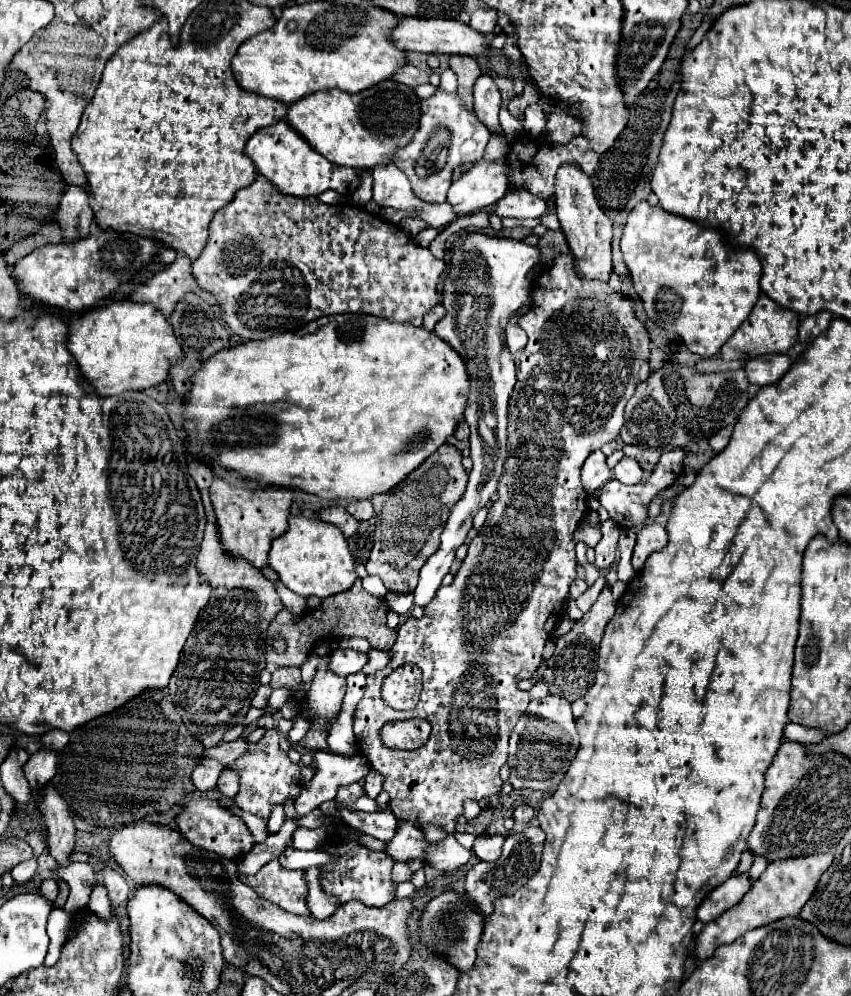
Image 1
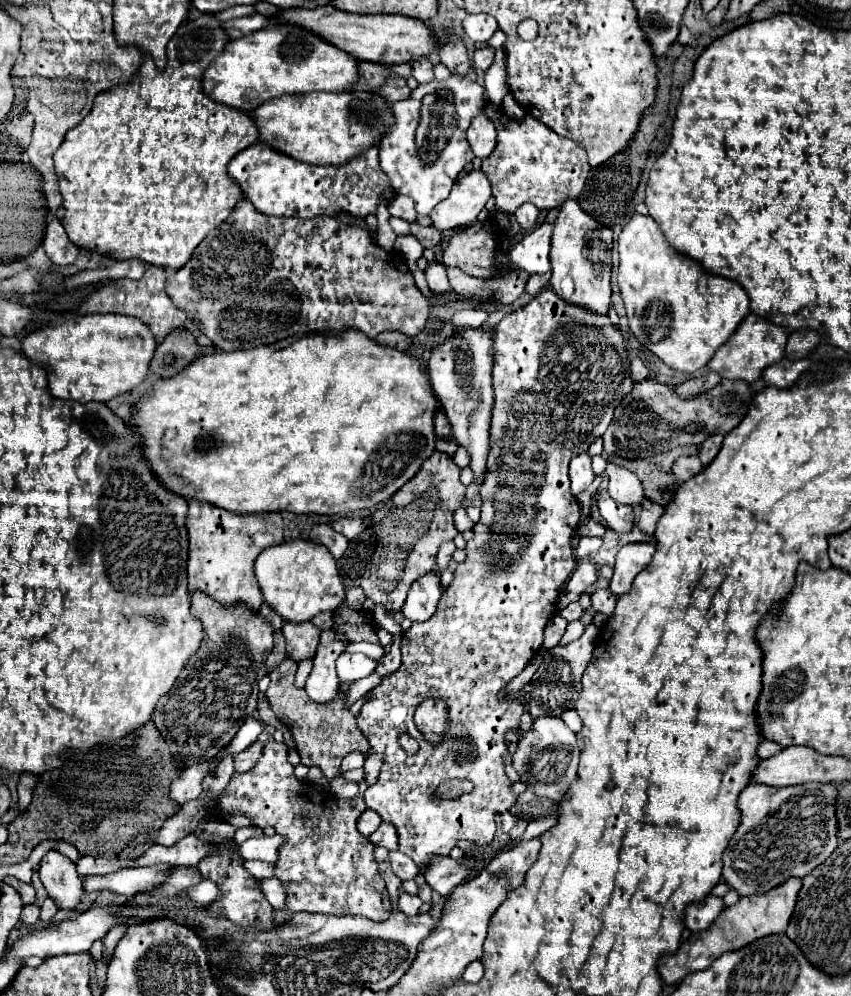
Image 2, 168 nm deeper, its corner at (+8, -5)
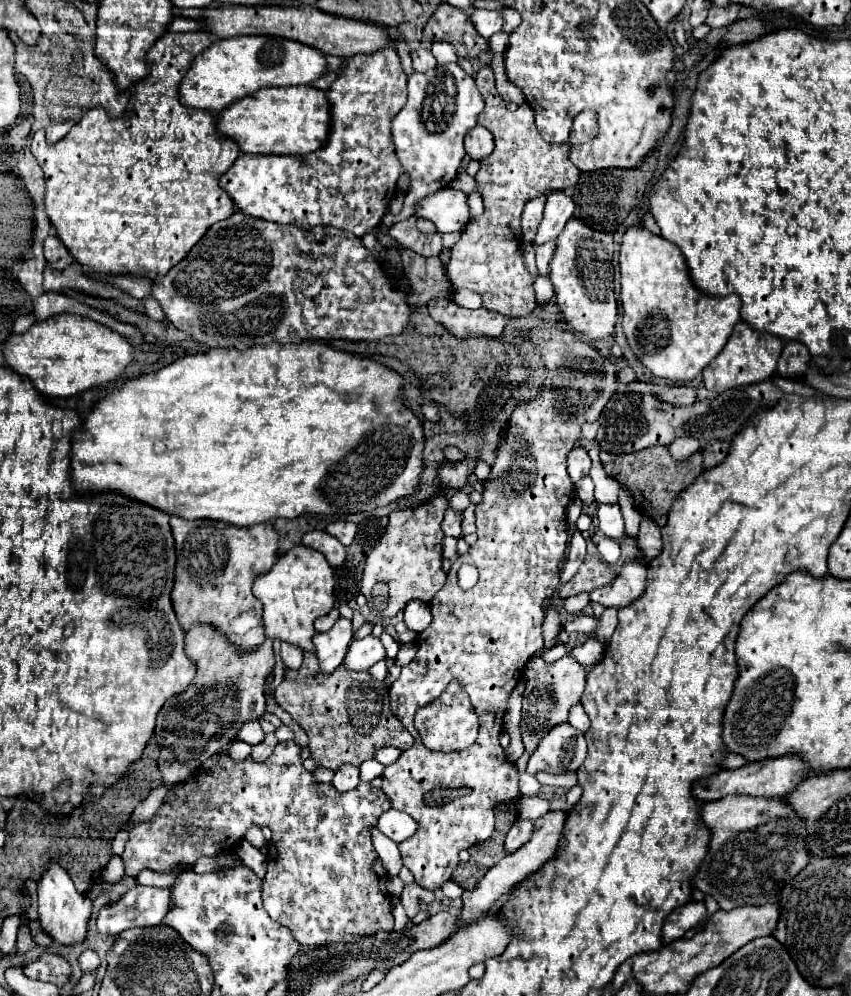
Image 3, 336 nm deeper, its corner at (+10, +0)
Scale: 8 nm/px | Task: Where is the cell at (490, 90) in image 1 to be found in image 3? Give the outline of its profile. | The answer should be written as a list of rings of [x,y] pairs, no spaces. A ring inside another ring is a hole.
[[[475,126],[467,136],[465,136],[465,152],[469,154],[471,160],[483,160],[493,152],[493,136],[487,128]]]

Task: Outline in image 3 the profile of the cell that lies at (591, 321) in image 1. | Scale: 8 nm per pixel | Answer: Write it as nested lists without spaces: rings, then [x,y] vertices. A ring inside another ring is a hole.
[[[543,322],[543,328],[533,332],[531,342],[535,344],[535,350],[539,352],[539,356],[543,358],[543,362],[547,362],[547,366],[549,366],[549,362],[561,362],[561,368],[567,368],[567,366],[583,366],[583,370],[565,370],[565,376],[567,376],[567,378],[577,378],[577,380],[601,382],[601,384],[607,384],[607,390],[583,390],[583,396],[575,396],[575,392],[563,392],[563,390],[545,386],[545,388],[543,388],[543,396],[539,396],[537,400],[533,400],[533,402],[529,402],[529,404],[519,404],[519,406],[513,410],[515,424],[511,424],[511,428],[507,428],[505,438],[503,438],[501,444],[499,444],[497,462],[495,462],[495,466],[491,468],[491,474],[489,474],[489,478],[487,478],[487,482],[485,482],[483,502],[475,508],[475,518],[477,518],[475,524],[477,524],[477,536],[479,536],[479,540],[475,542],[475,546],[469,548],[467,554],[459,556],[459,558],[453,562],[453,566],[451,566],[451,570],[449,570],[449,574],[447,574],[447,582],[445,582],[445,586],[441,588],[441,598],[435,598],[435,600],[431,600],[431,604],[429,604],[429,606],[431,606],[431,612],[433,612],[433,622],[429,624],[429,628],[427,628],[423,634],[417,636],[417,638],[419,638],[417,660],[411,660],[407,666],[403,666],[403,668],[401,668],[401,676],[399,676],[399,678],[391,684],[391,688],[389,688],[391,708],[393,708],[393,712],[395,712],[395,716],[405,724],[405,728],[407,728],[409,732],[415,730],[415,728],[413,728],[413,716],[415,716],[415,712],[419,710],[419,707],[427,705],[439,697],[441,692],[443,692],[443,688],[445,688],[453,678],[457,678],[457,680],[465,686],[465,690],[467,690],[467,694],[469,694],[469,698],[471,698],[471,702],[473,702],[473,706],[475,706],[475,712],[477,712],[477,716],[479,716],[479,738],[477,738],[475,744],[469,746],[467,750],[461,750],[461,752],[433,752],[433,750],[429,750],[429,748],[423,746],[423,742],[419,740],[419,736],[415,736],[413,748],[405,750],[403,756],[401,756],[395,764],[387,766],[387,768],[385,768],[385,774],[383,774],[383,784],[381,784],[381,788],[383,788],[383,792],[387,794],[387,798],[391,800],[391,806],[397,808],[397,810],[405,810],[409,816],[413,816],[413,818],[419,822],[417,834],[415,834],[411,840],[405,840],[403,844],[399,844],[399,850],[401,850],[405,868],[409,868],[409,870],[413,872],[413,876],[415,876],[415,882],[417,882],[419,886],[427,888],[427,890],[439,890],[439,888],[451,878],[453,870],[455,870],[457,864],[459,864],[459,852],[461,852],[463,848],[469,848],[469,846],[477,844],[479,840],[487,840],[487,836],[491,836],[491,832],[493,832],[493,822],[495,822],[495,816],[493,816],[493,806],[495,806],[495,804],[499,804],[499,802],[503,802],[503,800],[519,800],[519,798],[521,798],[519,788],[517,788],[517,768],[515,768],[511,762],[507,762],[505,752],[503,752],[503,748],[499,746],[499,734],[501,734],[501,730],[503,730],[503,714],[505,714],[505,710],[507,710],[509,694],[511,694],[513,688],[517,686],[517,682],[519,682],[519,678],[521,678],[521,672],[525,670],[525,664],[531,660],[531,656],[533,656],[539,648],[543,648],[541,622],[545,620],[547,600],[549,600],[549,598],[555,594],[555,590],[559,588],[559,568],[563,568],[563,560],[565,560],[565,552],[567,552],[567,540],[569,540],[565,508],[567,508],[567,504],[571,502],[571,494],[573,494],[573,482],[571,482],[571,478],[569,478],[569,474],[567,474],[567,454],[569,454],[569,450],[577,444],[577,440],[579,440],[579,436],[581,436],[581,426],[583,426],[585,422],[595,422],[595,420],[599,418],[603,406],[607,404],[607,400],[611,398],[611,394],[613,394],[613,392],[617,390],[617,386],[619,386],[619,382],[617,382],[617,378],[615,378],[615,372],[613,372],[615,366],[613,366],[609,360],[601,358],[599,352],[597,352],[593,346],[579,342],[573,332],[569,332],[569,330],[567,330],[567,332],[559,330],[559,328],[557,328],[557,322],[553,322],[553,324]],[[465,562],[475,564],[475,566],[479,568],[479,582],[477,582],[471,590],[461,590],[459,584],[457,584],[457,570],[459,570],[459,566],[465,564]],[[433,788],[469,788],[471,794],[469,794],[469,796],[463,796],[463,798],[457,798],[457,800],[453,800],[453,802],[449,802],[449,804],[433,806],[433,808],[431,808],[431,806],[425,806],[425,804],[423,804],[423,794],[425,794],[425,792],[431,792]]]

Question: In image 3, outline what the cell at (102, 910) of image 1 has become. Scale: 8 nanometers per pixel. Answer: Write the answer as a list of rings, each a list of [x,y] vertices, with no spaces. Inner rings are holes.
[[[85,950],[79,956],[79,966],[83,972],[93,972],[95,968],[99,968],[99,956],[93,950]]]

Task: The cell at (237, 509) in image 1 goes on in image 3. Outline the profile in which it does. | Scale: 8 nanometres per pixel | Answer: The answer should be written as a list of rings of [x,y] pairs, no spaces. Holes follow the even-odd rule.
[[[171,516],[175,538],[175,586],[171,604],[181,628],[187,632],[193,624],[211,624],[239,652],[251,652],[265,640],[263,606],[255,600],[251,586],[257,576],[269,572],[277,562],[277,532],[271,524],[249,528],[227,526],[223,522],[189,522]]]

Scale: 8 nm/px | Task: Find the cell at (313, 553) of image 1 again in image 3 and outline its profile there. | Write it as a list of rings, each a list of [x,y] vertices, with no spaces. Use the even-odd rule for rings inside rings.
[[[295,546],[289,552],[285,552],[271,572],[259,576],[253,584],[253,594],[263,602],[263,622],[265,622],[265,634],[271,640],[289,642],[293,646],[299,646],[303,650],[315,652],[313,644],[313,622],[319,616],[325,616],[335,606],[335,578],[333,568],[329,568],[325,556],[321,552],[315,552],[307,546]]]

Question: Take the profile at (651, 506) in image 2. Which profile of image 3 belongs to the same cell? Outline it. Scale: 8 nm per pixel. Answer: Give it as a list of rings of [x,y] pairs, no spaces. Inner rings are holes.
[[[643,518],[641,520],[641,528],[639,528],[639,542],[641,542],[641,548],[647,556],[647,560],[653,560],[655,556],[661,554],[661,528],[651,520],[651,518]]]

